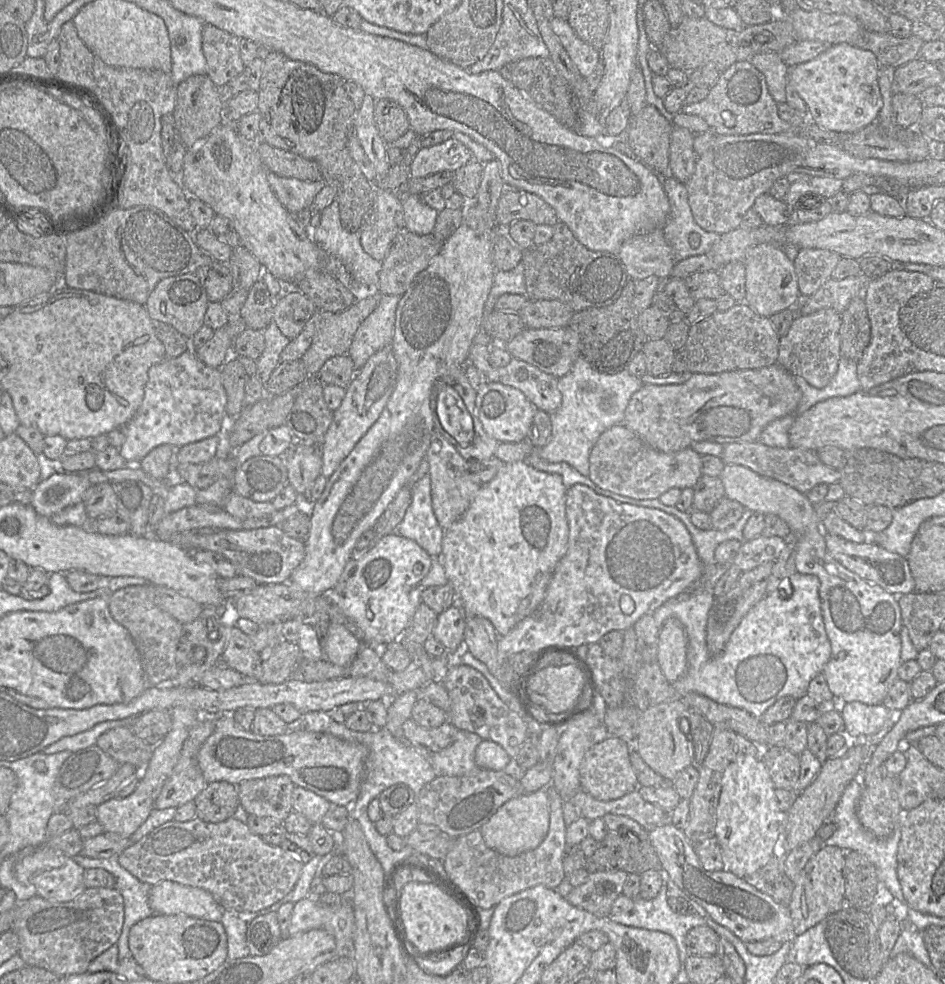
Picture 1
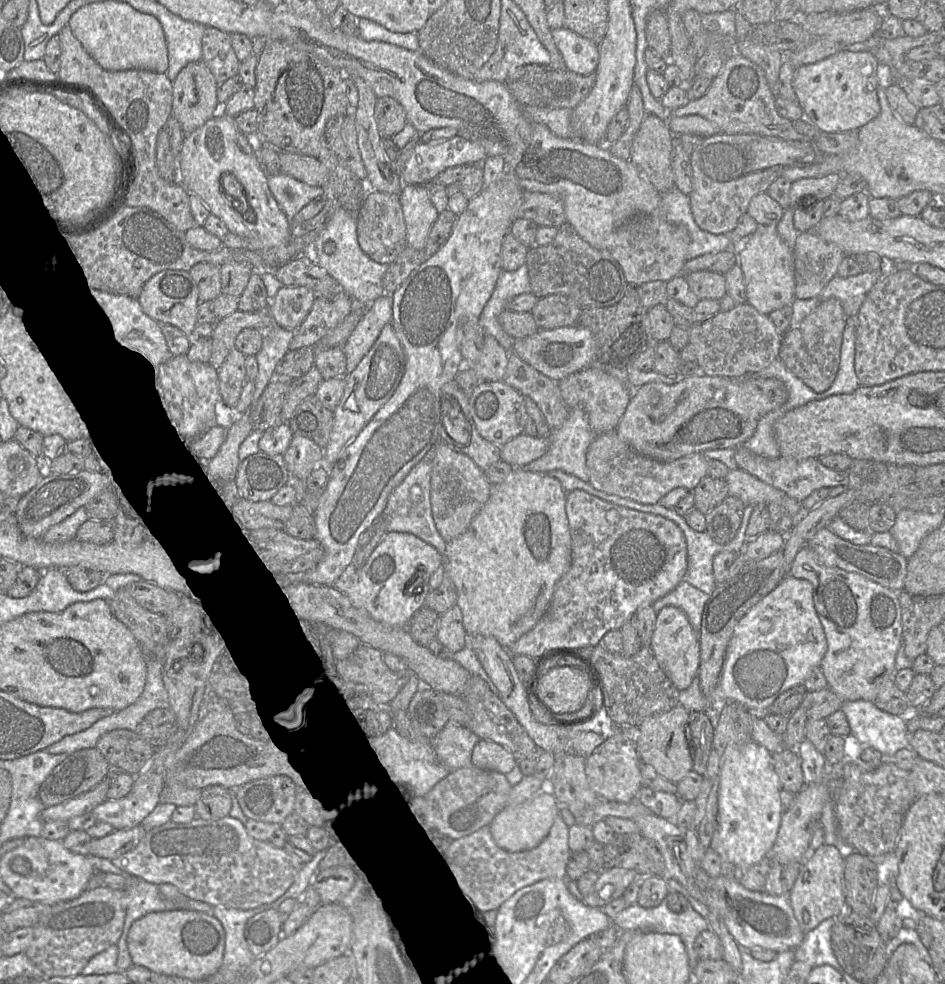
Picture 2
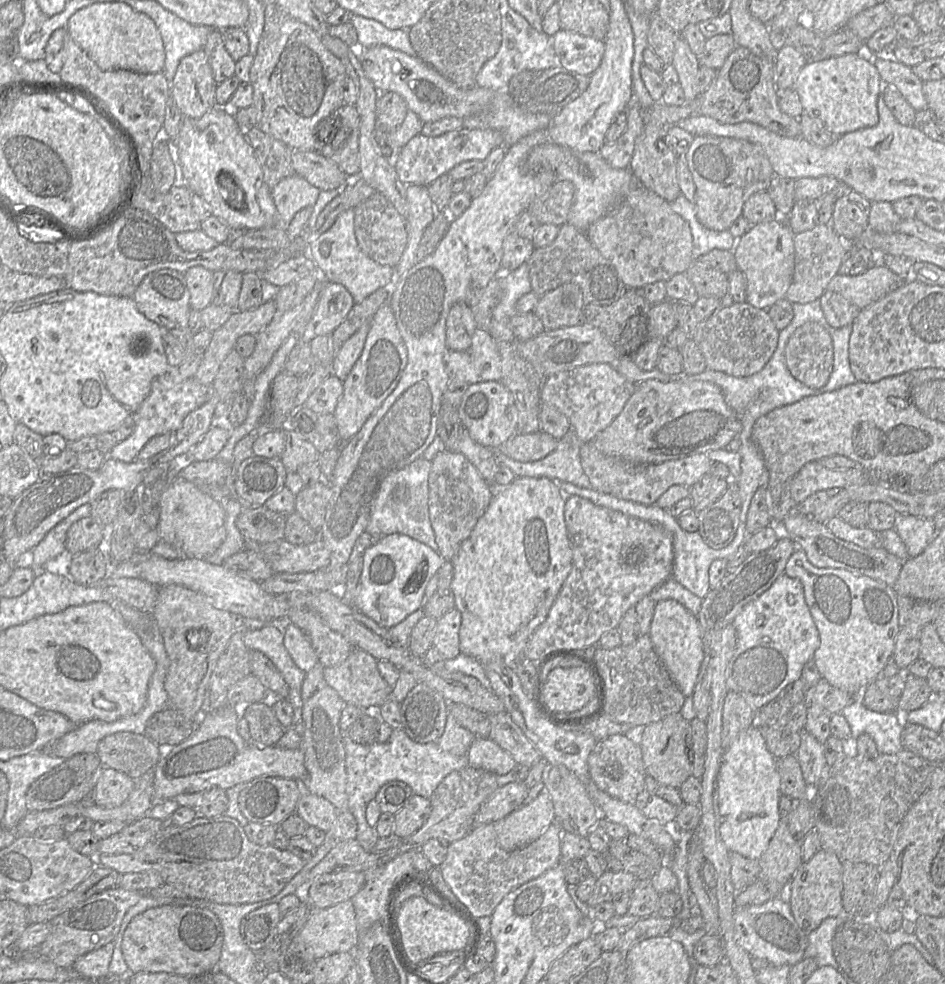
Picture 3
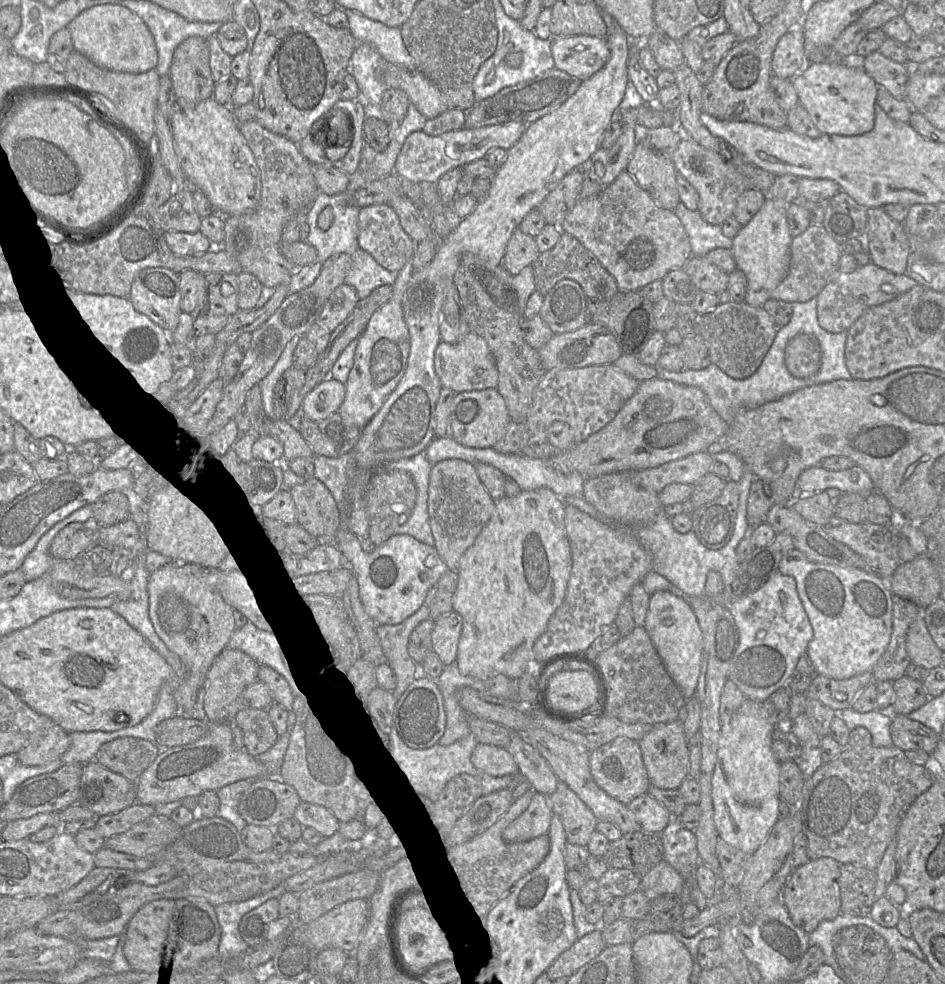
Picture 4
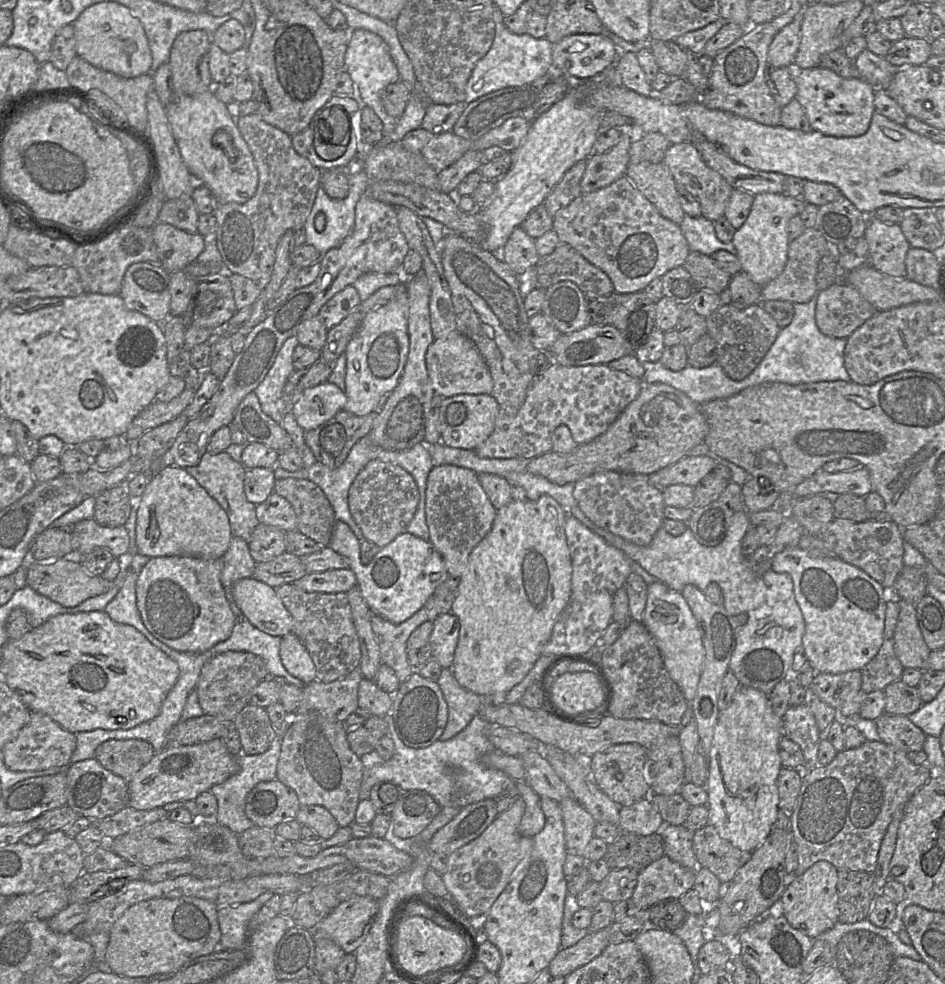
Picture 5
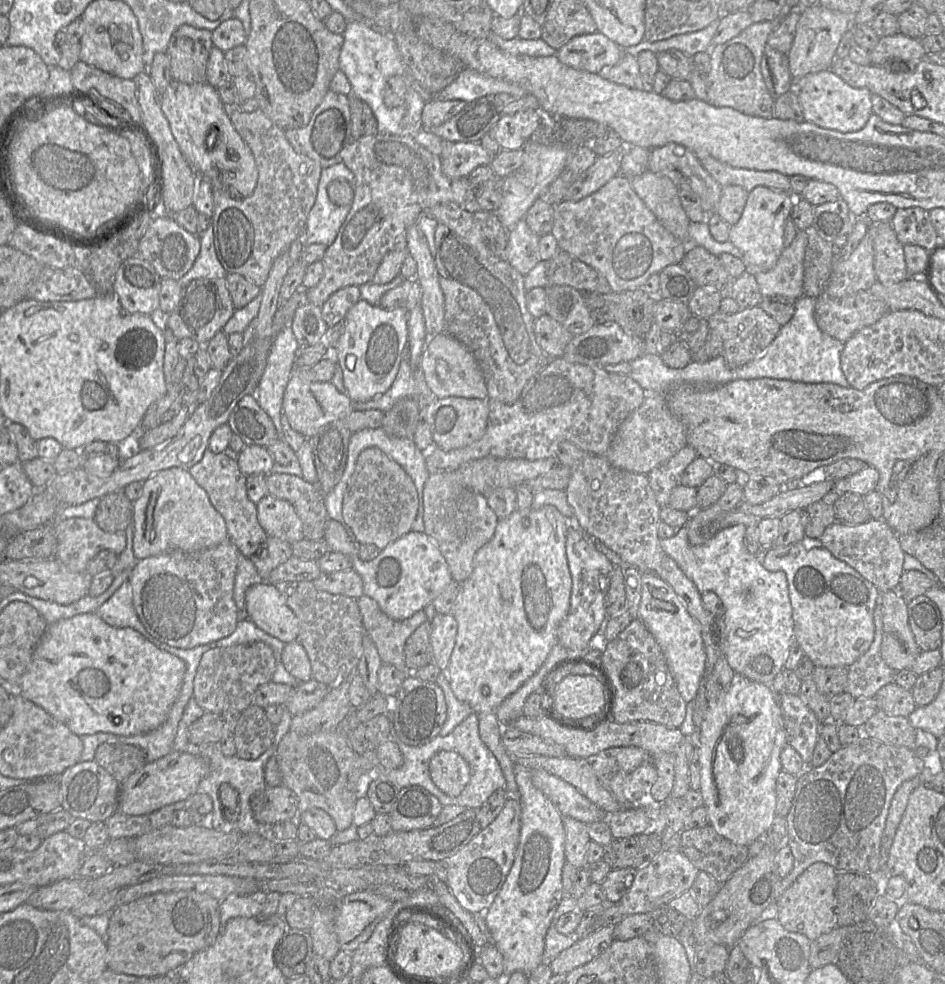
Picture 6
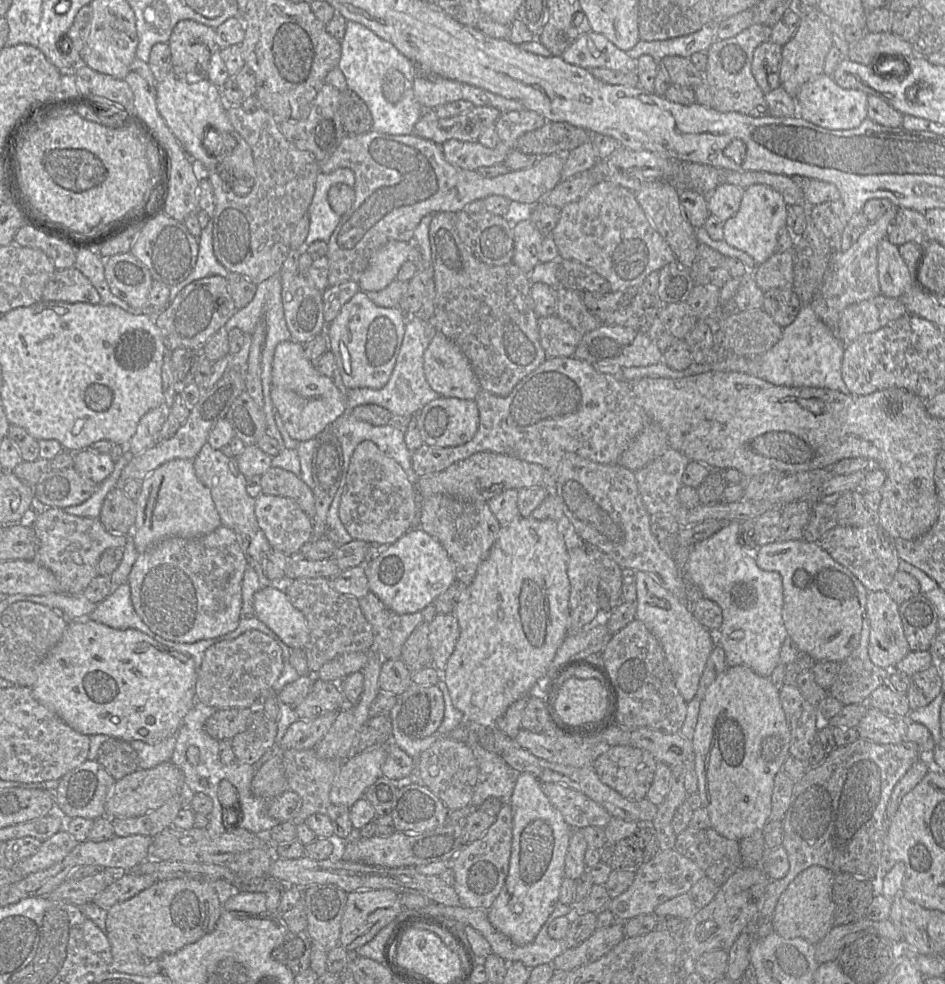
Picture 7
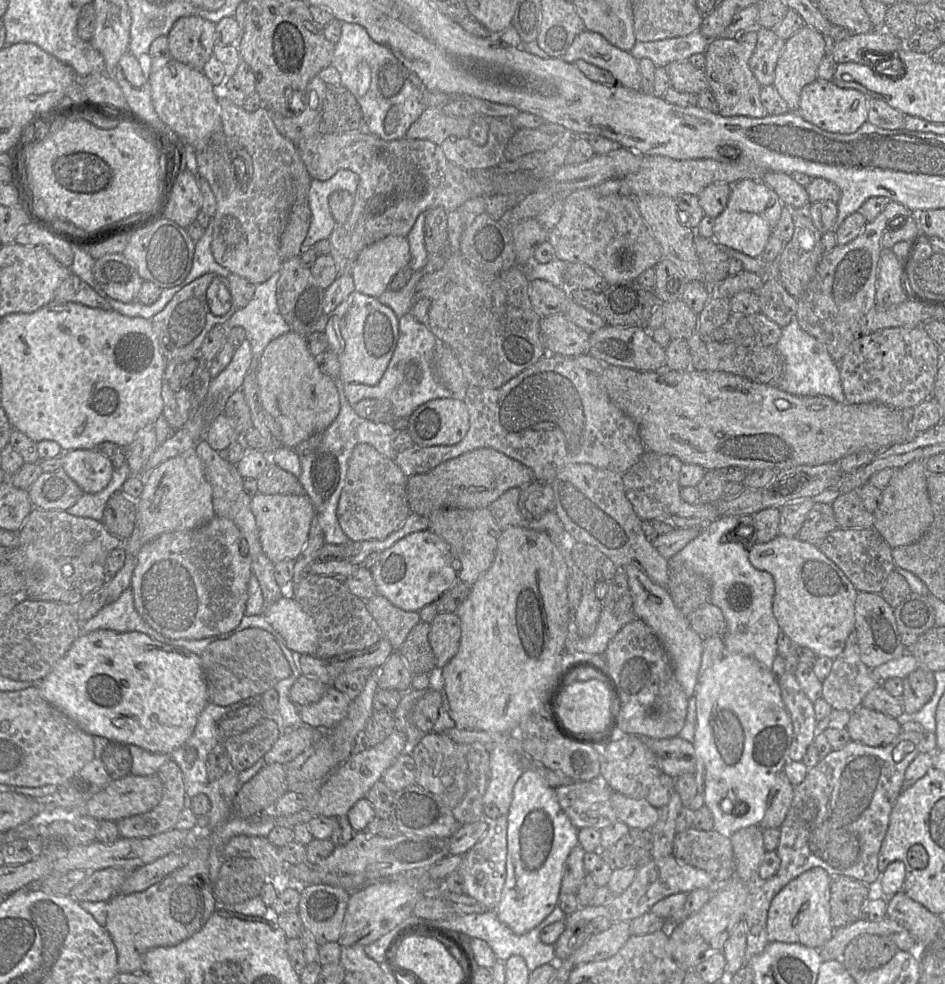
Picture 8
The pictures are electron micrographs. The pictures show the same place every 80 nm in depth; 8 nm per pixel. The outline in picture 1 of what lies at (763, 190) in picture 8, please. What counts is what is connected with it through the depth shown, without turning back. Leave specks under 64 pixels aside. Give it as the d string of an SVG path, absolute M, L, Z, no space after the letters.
M762 243L751 247L743 259L745 265L745 303L762 317L771 317L785 309L793 309L800 296L794 263L779 245Z

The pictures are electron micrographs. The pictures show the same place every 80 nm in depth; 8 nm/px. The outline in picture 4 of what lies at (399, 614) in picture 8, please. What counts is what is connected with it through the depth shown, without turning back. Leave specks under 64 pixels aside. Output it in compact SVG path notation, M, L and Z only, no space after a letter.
M424 604L406 620L396 625L380 624L376 626L385 661L391 666L397 685L393 690L400 697L419 674L419 666L411 658L408 641L411 632L430 617L429 607Z

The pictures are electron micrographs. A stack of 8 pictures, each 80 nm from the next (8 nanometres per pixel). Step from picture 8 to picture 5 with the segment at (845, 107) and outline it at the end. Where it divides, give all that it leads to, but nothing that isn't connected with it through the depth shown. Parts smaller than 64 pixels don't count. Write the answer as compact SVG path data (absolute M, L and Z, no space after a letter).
M813 67L796 71L796 99L803 106L813 130L834 137L856 137L867 132L875 112L875 88L862 78L844 78L834 71Z

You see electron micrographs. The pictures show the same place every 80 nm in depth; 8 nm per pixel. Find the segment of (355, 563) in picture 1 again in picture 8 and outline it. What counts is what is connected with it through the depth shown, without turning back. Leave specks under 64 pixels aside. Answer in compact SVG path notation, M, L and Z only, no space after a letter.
M428 529L413 532L381 552L379 561L370 568L370 572L377 586L378 594L406 612L418 612L425 606L436 602L458 581L457 564L450 546Z

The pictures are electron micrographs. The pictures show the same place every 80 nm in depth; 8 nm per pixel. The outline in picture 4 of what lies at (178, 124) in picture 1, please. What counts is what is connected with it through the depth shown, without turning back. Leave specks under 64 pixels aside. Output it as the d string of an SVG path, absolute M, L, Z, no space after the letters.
M189 37L174 51L170 78L179 107L195 107L213 97L215 81L209 64L207 39Z

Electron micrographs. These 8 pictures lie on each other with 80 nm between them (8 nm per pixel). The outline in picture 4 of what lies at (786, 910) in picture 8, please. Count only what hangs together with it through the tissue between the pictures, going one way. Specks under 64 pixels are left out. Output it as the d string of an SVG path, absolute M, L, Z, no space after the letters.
M830 857L809 860L794 869L781 894L792 922L805 933L812 933L824 920L831 920L840 914L840 865Z

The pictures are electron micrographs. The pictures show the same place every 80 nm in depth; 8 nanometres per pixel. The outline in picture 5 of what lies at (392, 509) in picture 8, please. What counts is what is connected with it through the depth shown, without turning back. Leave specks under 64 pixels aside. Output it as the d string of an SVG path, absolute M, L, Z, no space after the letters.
M372 460L352 482L348 493L348 506L364 539L383 548L405 532L416 513L419 499L418 486L409 472L392 463Z

